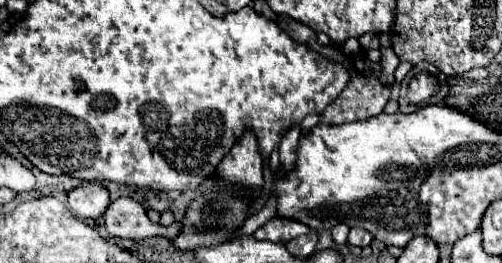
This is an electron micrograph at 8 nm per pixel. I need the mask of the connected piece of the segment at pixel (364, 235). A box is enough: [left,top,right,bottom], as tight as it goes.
[348,228,372,246]

